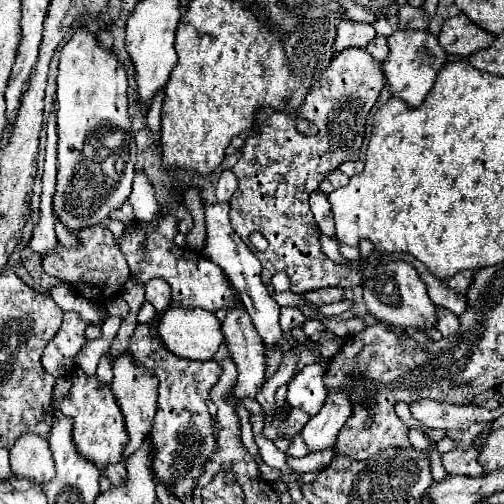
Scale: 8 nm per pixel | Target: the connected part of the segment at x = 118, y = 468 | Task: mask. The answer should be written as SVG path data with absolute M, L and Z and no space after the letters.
M118 462L118 464L108 466L106 476L108 476L108 480L110 480L114 486L122 486L122 482L126 482L126 476L128 476L126 464L124 464L124 462Z

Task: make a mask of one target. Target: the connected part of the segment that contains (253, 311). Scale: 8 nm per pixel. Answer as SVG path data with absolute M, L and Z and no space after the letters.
M226 202L224 204L212 204L212 206L206 204L204 210L206 210L206 230L208 230L208 236L206 236L206 244L202 246L202 254L208 260L212 260L214 264L218 264L226 272L226 276L230 278L234 288L240 292L240 302L246 306L246 312L250 314L258 334L262 336L264 346L266 348L280 348L280 342L284 340L284 334L282 334L282 328L280 328L280 322L278 322L280 306L268 294L266 286L260 280L262 268L258 264L258 258L242 242L242 238L234 232L234 228L230 224L230 218L228 218L228 204Z

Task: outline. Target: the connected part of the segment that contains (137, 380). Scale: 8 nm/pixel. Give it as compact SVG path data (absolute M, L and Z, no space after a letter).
M120 354L112 366L114 370L114 380L112 380L112 394L116 396L116 402L120 406L120 412L124 416L126 422L126 430L130 436L128 446L122 452L122 460L128 460L146 440L148 432L152 430L152 422L158 410L156 404L156 396L158 396L158 380L154 376L150 376L150 372L146 368L140 368L136 364L132 364L128 354Z

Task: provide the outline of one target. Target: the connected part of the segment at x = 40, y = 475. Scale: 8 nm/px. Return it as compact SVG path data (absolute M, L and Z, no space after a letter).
M24 434L10 450L10 468L16 478L32 480L36 484L54 478L54 460L48 442L36 434Z

